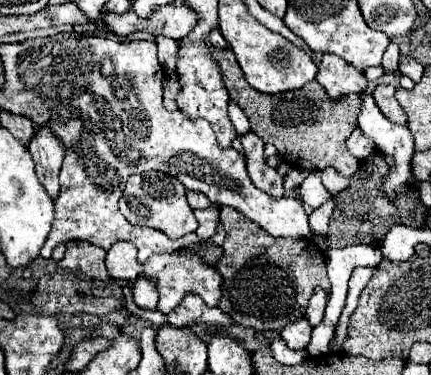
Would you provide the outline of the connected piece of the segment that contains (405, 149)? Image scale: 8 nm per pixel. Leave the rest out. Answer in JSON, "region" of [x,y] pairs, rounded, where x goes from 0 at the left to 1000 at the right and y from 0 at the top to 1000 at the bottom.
{"region":[[[858,251],[840,256],[840,304],[831,309],[831,331],[849,363],[868,373],[886,411],[905,411],[919,427],[919,443],[905,453],[891,485],[891,507],[900,528],[919,523],[919,501],[928,491],[961,491],[961,469],[951,453],[951,421],[961,405],[961,368],[942,336],[923,336],[905,325],[877,288],[872,267]]]}

